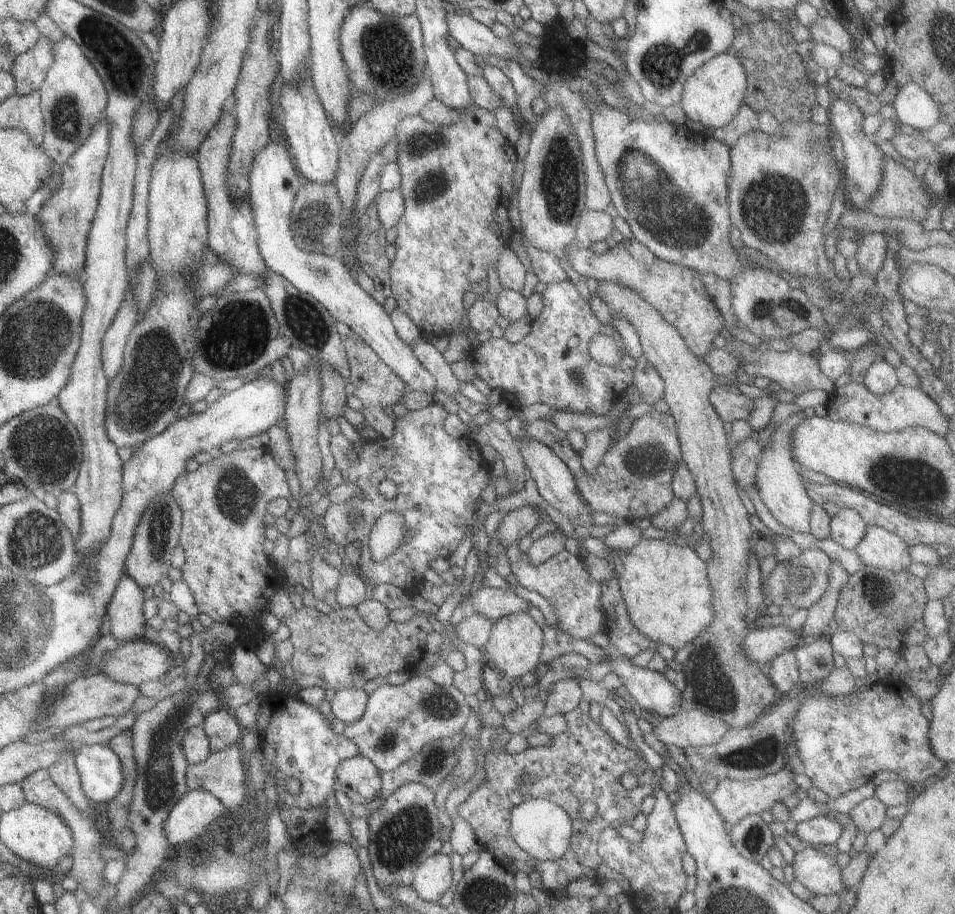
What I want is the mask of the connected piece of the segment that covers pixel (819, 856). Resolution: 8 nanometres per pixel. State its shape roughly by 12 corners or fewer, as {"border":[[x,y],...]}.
{"border":[[821,849],[796,853],[795,880],[814,895],[848,889],[837,860]]}

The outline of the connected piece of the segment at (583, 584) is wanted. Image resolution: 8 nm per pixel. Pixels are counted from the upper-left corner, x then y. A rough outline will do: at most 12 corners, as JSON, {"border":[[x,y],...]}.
{"border":[[508,547],[518,585],[542,596],[557,628],[604,631],[601,584],[566,550],[532,565]]}

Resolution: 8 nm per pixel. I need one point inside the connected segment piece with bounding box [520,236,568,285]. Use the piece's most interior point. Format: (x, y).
(545, 264)

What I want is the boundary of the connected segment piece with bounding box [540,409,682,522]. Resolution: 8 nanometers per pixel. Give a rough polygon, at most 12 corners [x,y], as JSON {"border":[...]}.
{"border":[[634,419],[590,474],[551,421],[540,443],[594,512],[633,522],[675,498],[677,425]]}

